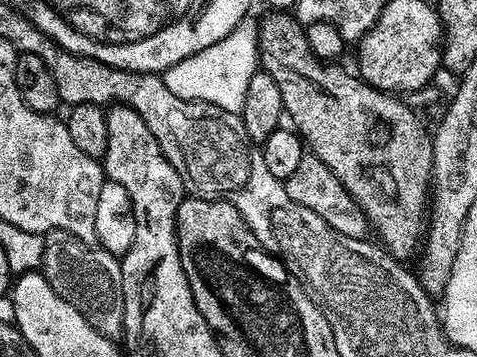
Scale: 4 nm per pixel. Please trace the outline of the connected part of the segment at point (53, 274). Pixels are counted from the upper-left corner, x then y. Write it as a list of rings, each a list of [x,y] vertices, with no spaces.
[[[54,229],[42,236],[44,253],[41,272],[49,287],[53,287],[53,291],[57,291],[57,295],[61,295],[65,303],[77,307],[77,311],[81,311],[89,327],[93,327],[106,337],[122,338],[125,299],[123,266],[120,258],[82,236],[66,233],[60,229]]]

